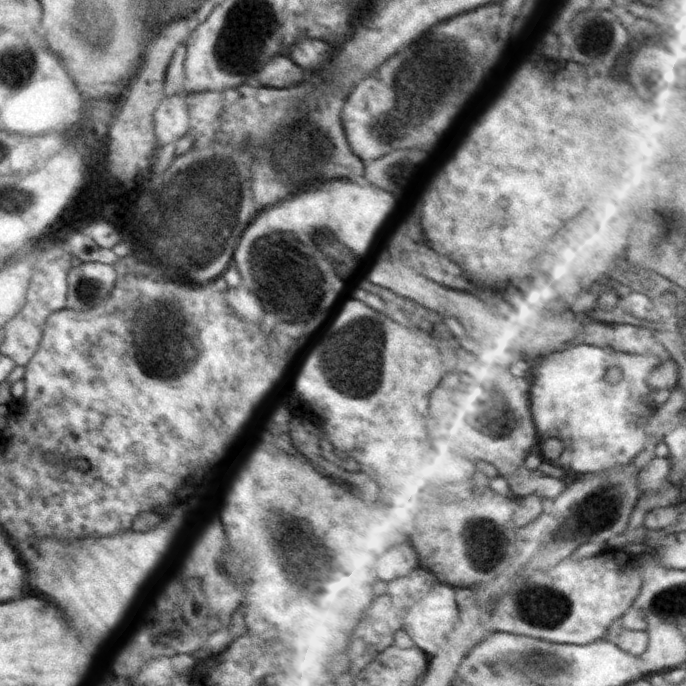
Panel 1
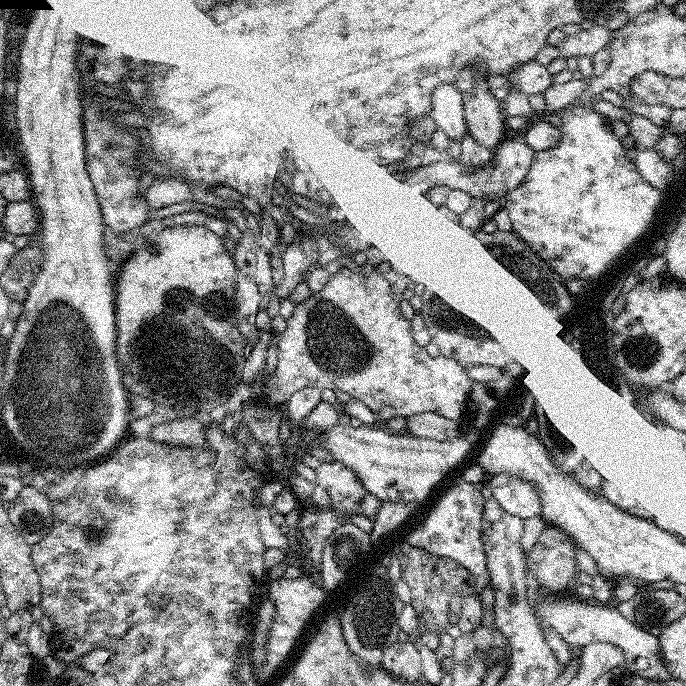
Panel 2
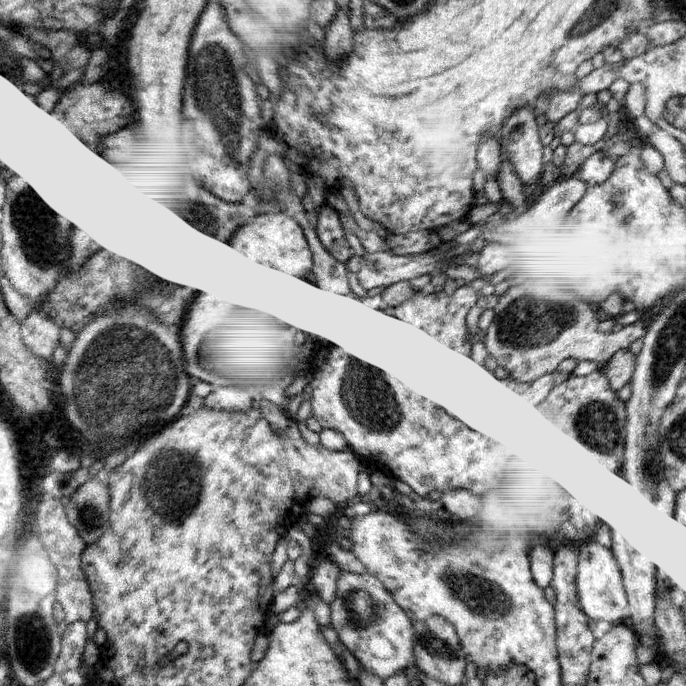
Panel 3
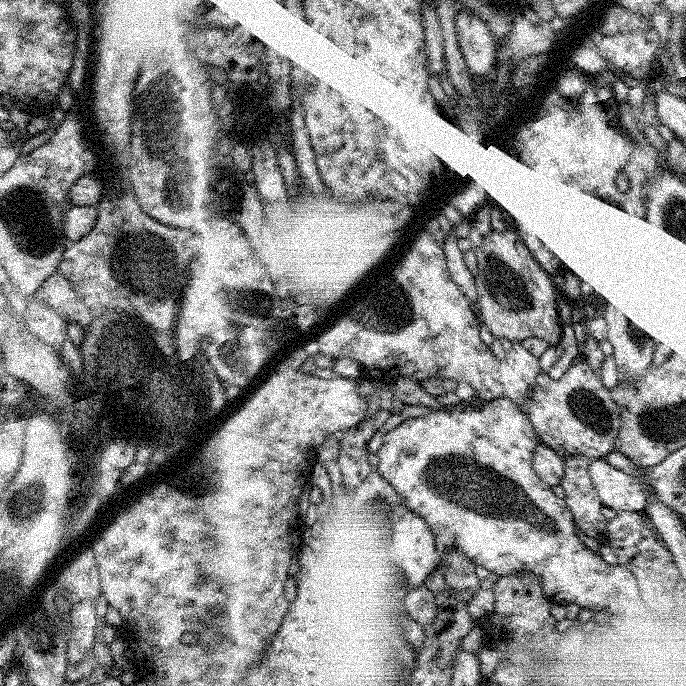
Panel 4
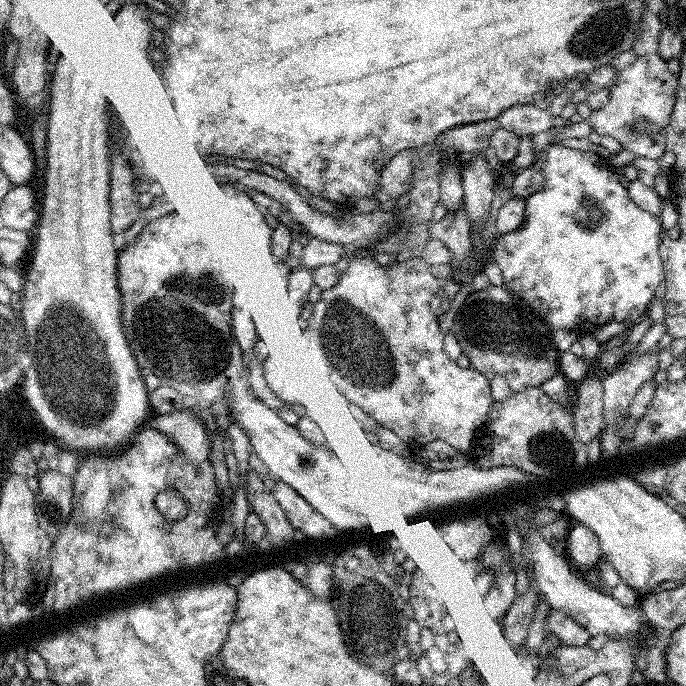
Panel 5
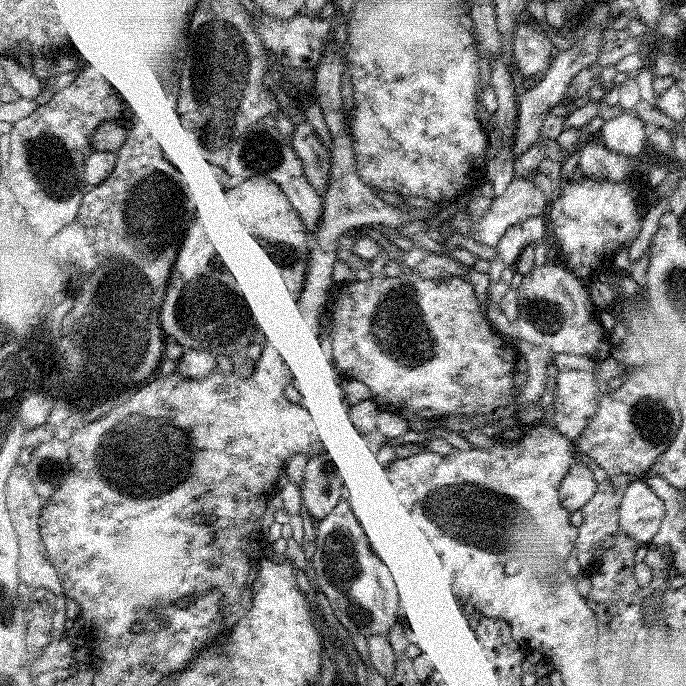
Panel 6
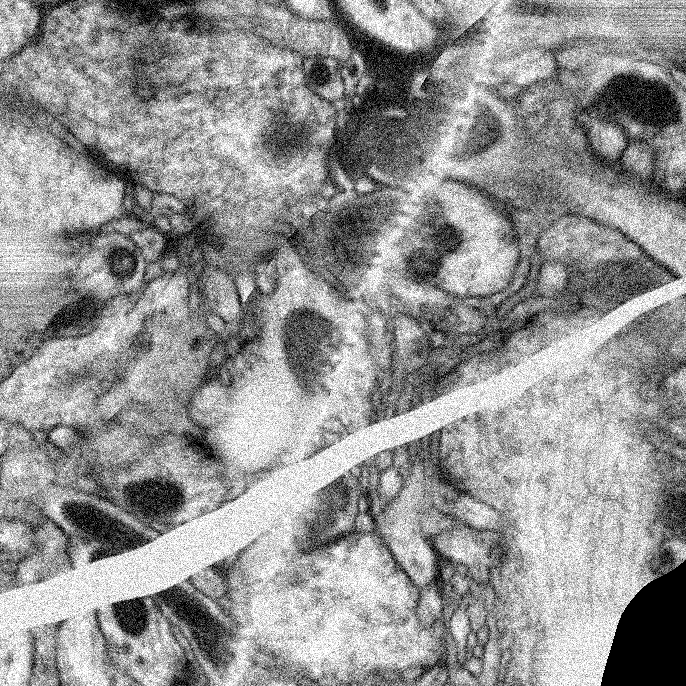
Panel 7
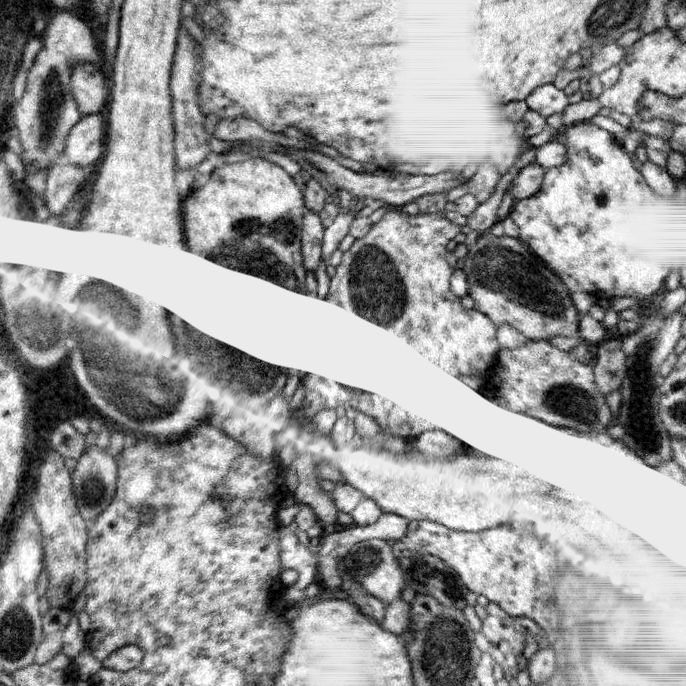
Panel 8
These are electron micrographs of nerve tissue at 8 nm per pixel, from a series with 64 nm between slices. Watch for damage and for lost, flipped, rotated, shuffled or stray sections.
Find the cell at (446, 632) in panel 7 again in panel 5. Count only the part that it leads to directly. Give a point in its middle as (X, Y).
(648, 91)

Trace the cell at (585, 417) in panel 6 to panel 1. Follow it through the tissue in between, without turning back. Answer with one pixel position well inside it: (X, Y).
(364, 377)

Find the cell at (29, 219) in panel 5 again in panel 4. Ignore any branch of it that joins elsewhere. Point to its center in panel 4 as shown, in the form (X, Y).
(80, 220)

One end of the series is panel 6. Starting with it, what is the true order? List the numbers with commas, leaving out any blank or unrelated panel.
6, 4, 1, 3, 7, 2, 8, 5

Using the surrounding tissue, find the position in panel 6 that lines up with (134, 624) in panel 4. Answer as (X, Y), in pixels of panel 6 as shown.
(88, 612)

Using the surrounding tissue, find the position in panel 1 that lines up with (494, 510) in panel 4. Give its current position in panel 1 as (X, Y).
(300, 584)

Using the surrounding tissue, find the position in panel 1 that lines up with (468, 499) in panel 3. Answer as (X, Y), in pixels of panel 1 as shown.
(377, 493)

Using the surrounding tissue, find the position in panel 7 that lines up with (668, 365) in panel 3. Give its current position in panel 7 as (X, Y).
(191, 623)

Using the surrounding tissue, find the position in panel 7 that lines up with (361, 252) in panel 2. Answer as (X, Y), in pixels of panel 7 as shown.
(391, 403)

